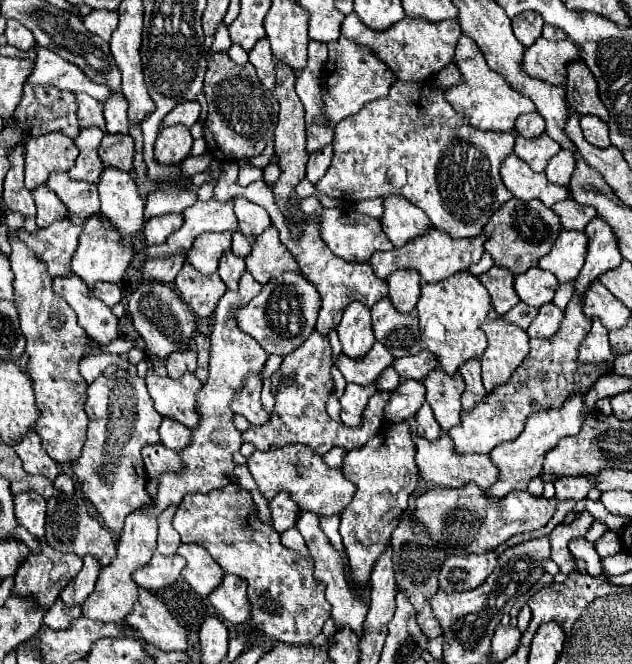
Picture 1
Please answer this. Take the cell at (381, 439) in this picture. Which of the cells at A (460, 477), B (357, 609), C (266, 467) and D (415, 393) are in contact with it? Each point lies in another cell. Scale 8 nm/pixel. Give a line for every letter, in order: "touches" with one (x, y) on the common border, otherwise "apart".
A: touches (416, 453)
B: touches (352, 585)
C: touches (355, 491)
D: touches (397, 422)

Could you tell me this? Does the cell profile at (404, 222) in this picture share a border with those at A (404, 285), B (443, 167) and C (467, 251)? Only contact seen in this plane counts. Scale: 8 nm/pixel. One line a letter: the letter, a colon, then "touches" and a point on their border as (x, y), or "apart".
A: apart
B: touches (414, 205)
C: touches (414, 238)

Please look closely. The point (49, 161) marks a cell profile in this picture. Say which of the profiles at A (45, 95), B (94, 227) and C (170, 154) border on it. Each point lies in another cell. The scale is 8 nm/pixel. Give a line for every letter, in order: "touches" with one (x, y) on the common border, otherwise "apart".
A: touches (52, 132)
B: apart
C: apart

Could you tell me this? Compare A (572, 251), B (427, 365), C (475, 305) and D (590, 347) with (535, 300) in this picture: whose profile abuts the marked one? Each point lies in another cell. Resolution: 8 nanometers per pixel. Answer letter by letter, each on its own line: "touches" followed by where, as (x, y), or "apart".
A: touches (549, 272)
B: apart
C: apart
D: apart

